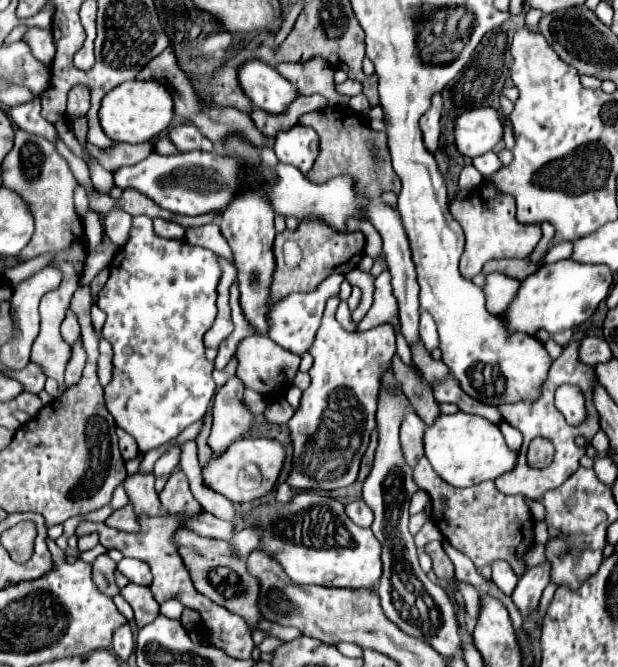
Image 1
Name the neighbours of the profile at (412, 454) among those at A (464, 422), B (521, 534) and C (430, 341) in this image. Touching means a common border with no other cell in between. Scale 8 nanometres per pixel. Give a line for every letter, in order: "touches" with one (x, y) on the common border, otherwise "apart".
A: touches (422, 441)
B: touches (417, 460)
C: apart

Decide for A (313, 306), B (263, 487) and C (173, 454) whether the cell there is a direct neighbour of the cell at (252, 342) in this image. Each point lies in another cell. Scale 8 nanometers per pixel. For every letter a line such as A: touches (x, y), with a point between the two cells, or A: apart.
A: touches (281, 345)
B: apart
C: apart

